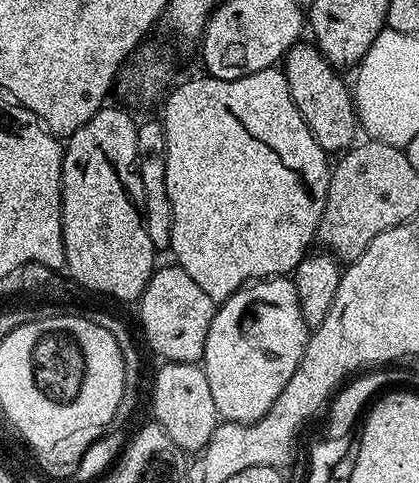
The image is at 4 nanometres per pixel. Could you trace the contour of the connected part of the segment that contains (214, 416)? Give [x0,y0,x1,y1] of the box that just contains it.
[153,363,220,454]

